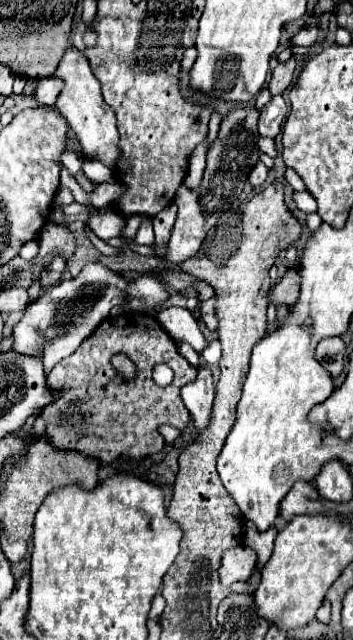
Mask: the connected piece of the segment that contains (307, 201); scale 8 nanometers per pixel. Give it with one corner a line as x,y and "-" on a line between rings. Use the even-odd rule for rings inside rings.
302,190
302,192
294,192
294,204
296,204
296,208
298,210
302,210
302,212
306,212
306,214
310,214
310,212
316,212
316,200
314,200
314,196
310,196
310,192
308,190

